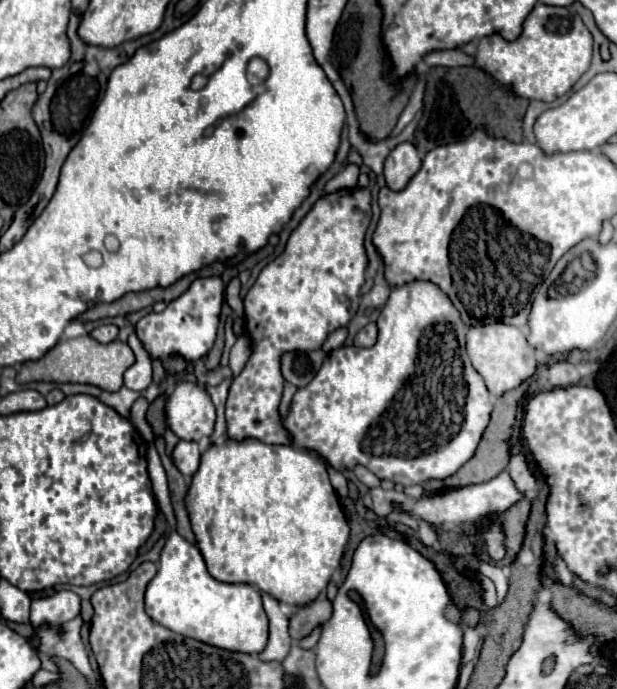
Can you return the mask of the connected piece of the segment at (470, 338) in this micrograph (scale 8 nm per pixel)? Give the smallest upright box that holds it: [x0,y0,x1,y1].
[466,323,536,397]

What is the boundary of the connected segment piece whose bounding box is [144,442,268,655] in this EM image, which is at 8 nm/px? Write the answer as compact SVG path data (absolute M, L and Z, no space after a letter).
M154 442L149 445L147 463L152 489L158 506L166 517L169 534L168 541L160 553L158 573L146 587L146 613L156 623L168 627L174 633L204 641L220 649L258 655L268 641L268 617L262 609L260 591L252 585L232 585L216 581L208 573L198 547L176 533L176 519L167 476Z

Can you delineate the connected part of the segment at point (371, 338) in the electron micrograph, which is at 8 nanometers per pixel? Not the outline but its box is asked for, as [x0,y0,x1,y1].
[354,323,378,347]

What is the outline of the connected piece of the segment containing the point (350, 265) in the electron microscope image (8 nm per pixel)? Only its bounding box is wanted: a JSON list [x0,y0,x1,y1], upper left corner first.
[226,189,372,445]

